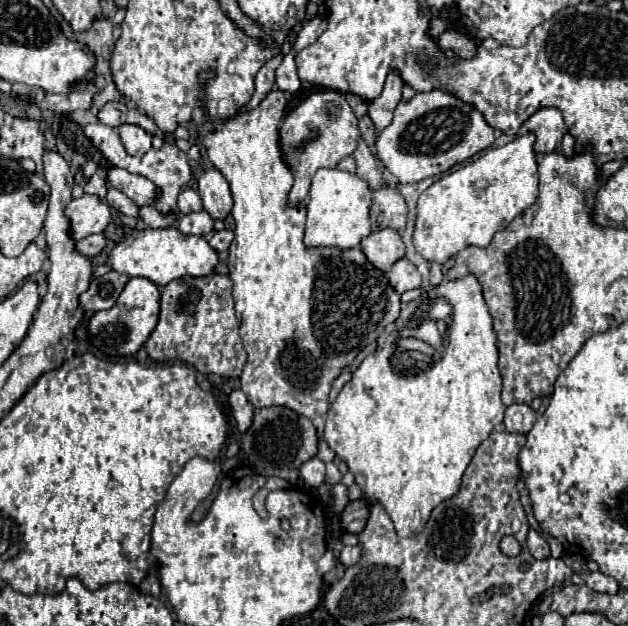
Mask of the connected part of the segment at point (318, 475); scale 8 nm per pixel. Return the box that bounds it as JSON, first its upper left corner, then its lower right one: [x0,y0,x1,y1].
[301,456,325,488]

